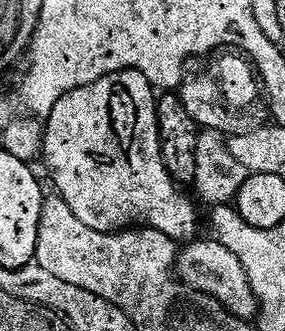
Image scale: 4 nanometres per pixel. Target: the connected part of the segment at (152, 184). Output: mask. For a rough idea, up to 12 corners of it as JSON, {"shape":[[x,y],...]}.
{"shape":[[116,71],[43,127],[87,229],[198,238],[161,155],[158,92]]}

